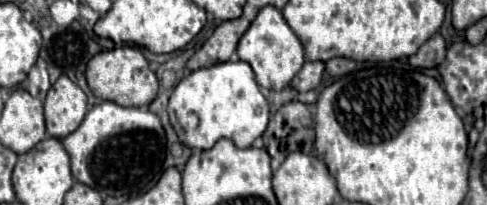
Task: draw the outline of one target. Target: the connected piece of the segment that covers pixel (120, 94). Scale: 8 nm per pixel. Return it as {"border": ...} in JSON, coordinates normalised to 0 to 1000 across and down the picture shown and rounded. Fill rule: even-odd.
{"border":[[[246,224],[197,263],[177,332],[177,390],[193,468],[238,498],[246,517],[304,517],[324,459],[324,380],[308,341],[296,263],[275,224]]]}

